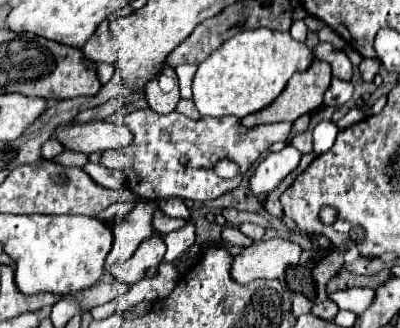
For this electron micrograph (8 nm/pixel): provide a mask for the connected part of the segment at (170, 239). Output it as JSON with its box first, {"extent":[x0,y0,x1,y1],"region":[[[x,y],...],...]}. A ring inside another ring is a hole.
{"extent":[164,220,194,262],"region":[[[188,220],[184,228],[172,232],[172,234],[166,234],[164,242],[168,248],[164,262],[176,262],[194,244],[194,224]]]}

